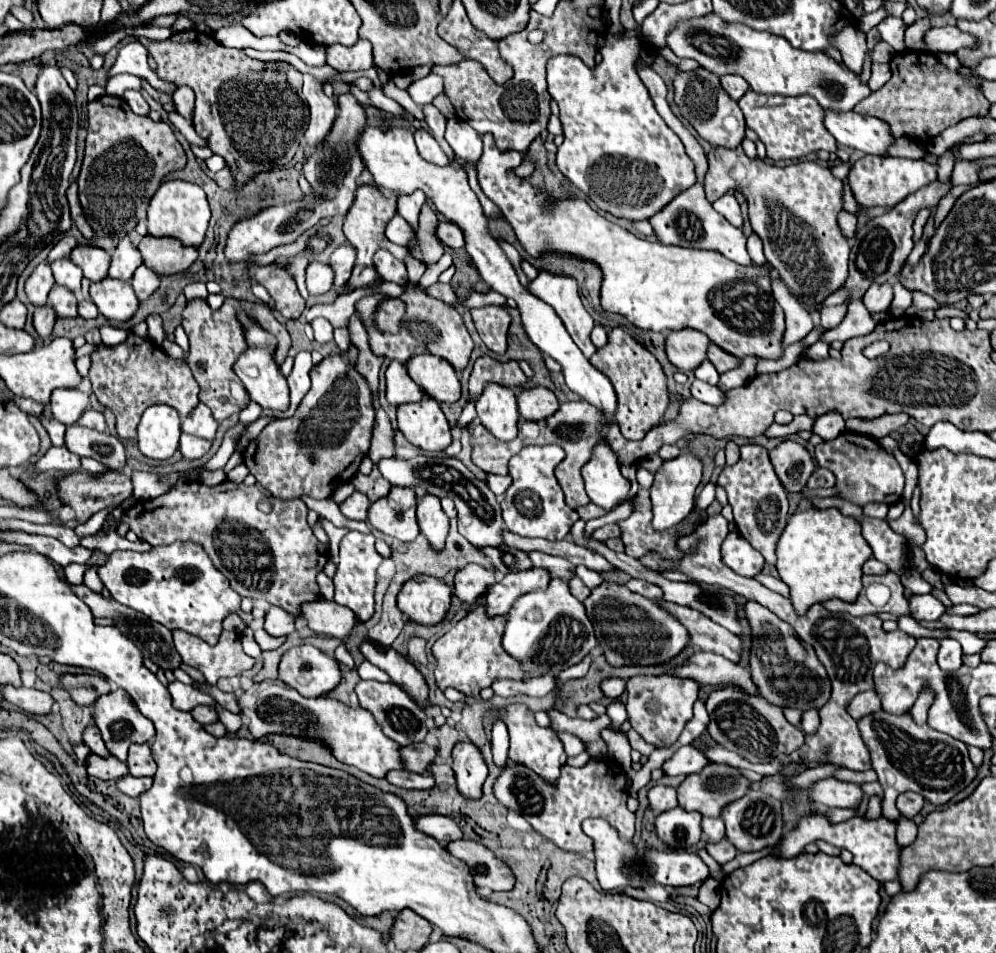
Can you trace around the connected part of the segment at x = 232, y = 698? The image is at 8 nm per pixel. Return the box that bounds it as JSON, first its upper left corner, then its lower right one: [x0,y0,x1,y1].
[194,682,240,712]

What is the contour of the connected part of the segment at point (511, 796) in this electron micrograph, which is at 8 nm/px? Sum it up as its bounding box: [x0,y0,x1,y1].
[494,758,636,852]

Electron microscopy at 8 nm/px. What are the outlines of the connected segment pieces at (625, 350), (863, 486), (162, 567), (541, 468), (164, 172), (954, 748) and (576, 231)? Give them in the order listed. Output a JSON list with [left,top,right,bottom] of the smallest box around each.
[[590,328,670,440],[814,434,904,506],[98,542,253,644],[500,444,578,540],[78,96,186,238],[858,710,976,820],[476,134,784,358]]

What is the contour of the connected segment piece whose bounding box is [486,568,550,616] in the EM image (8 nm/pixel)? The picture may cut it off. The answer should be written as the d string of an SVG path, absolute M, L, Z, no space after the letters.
M530 568L526 572L510 572L500 582L496 582L486 592L488 616L504 616L510 606L526 592L546 590L550 582L550 572L542 568Z

